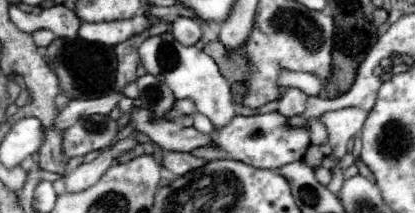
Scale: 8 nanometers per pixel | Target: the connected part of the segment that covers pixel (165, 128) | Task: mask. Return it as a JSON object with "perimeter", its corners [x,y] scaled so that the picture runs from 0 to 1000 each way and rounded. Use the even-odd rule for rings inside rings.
{"perimeter":[[[292,460],[287,507],[292,526],[316,535],[316,563],[325,573],[325,610],[354,629],[393,704],[460,714],[470,695],[513,676],[513,629],[484,629],[470,601],[446,601],[436,563],[417,563],[417,573],[383,563],[383,554],[364,554],[359,516],[320,516],[316,460]]]}

